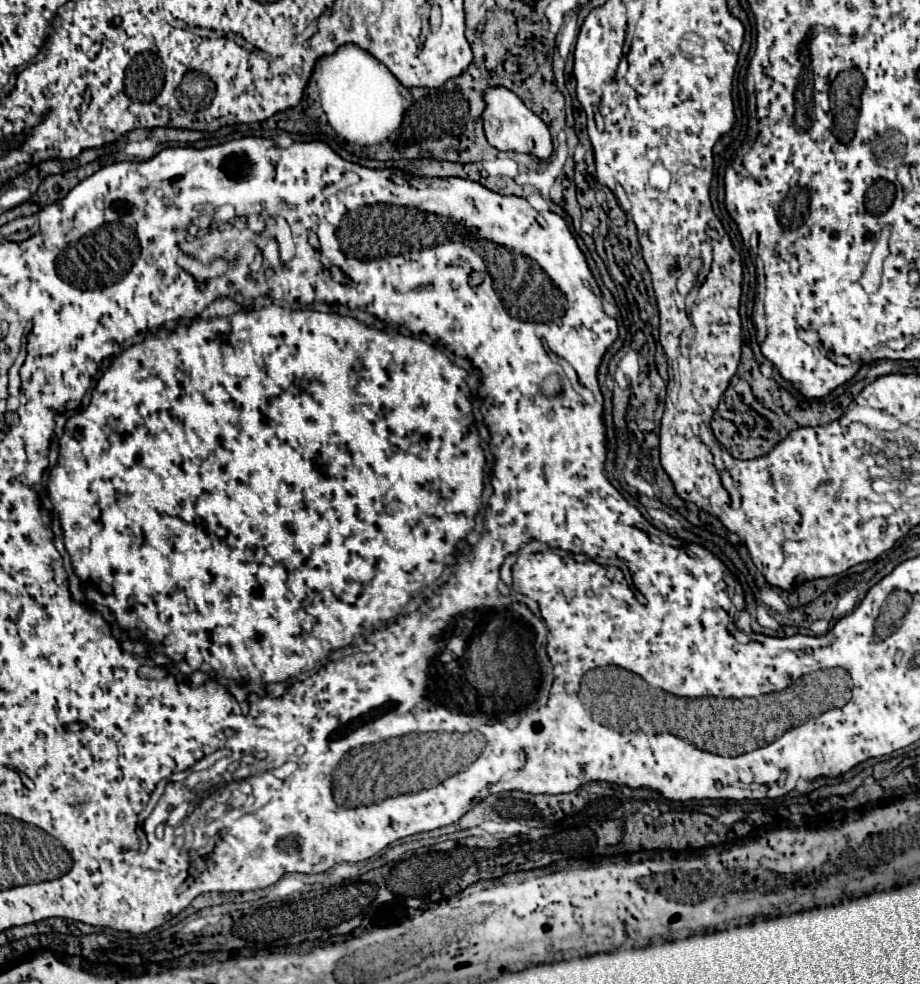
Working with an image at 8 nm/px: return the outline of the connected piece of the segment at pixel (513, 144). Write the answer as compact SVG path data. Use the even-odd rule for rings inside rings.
M488 87L484 91L484 113L482 113L482 121L484 121L484 133L486 139L492 147L496 147L498 151L518 151L518 153L530 153L542 161L548 161L554 145L550 139L550 131L544 125L544 121L534 115L520 99L516 93L512 93L506 87Z

